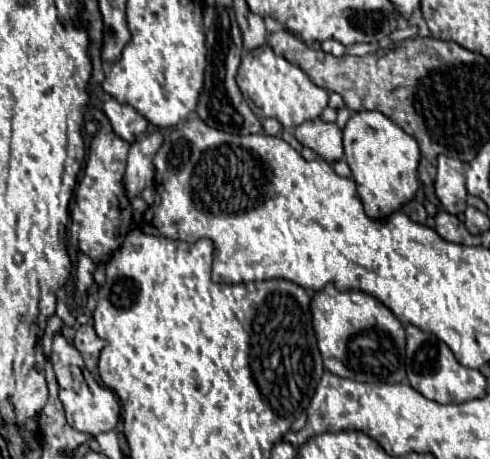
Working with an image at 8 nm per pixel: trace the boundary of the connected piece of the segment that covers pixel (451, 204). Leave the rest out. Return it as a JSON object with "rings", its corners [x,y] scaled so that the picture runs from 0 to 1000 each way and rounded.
{"rings":[[[896,338],[892,342],[892,390],[888,390],[888,425],[900,438],[900,455],[920,468],[941,468],[949,460],[949,377],[945,355],[937,346]]]}

